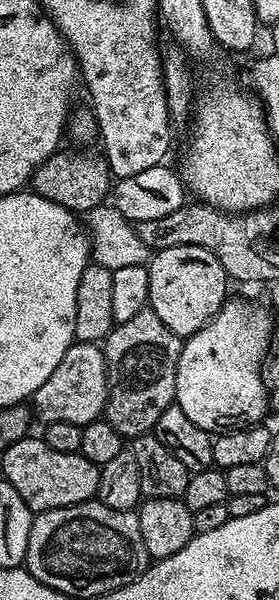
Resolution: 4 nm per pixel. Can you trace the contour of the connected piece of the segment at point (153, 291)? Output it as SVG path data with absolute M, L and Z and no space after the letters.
M180 244L180 248L157 251L148 262L148 309L160 316L168 332L180 339L191 338L220 312L228 297L228 279L220 260L208 248Z

